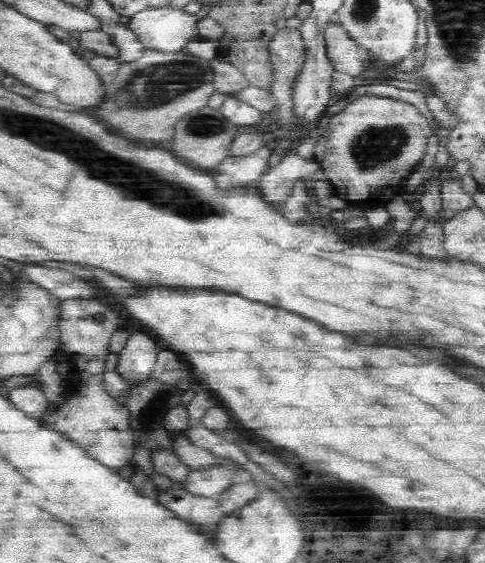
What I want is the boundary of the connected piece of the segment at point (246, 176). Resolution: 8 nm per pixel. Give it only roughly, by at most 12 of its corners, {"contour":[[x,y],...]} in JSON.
{"contour":[[271,147],[229,155],[216,169],[230,185],[255,184]]}

